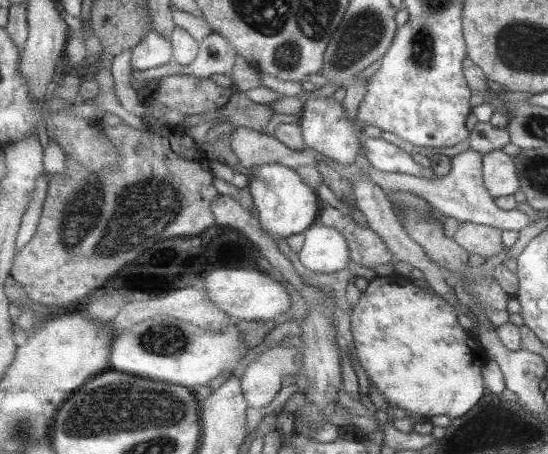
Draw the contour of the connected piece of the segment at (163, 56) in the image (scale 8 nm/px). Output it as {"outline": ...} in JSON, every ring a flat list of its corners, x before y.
{"outline":[[151,30,131,49,130,66,133,72,168,65,173,61,173,48,170,39,161,37]]}

